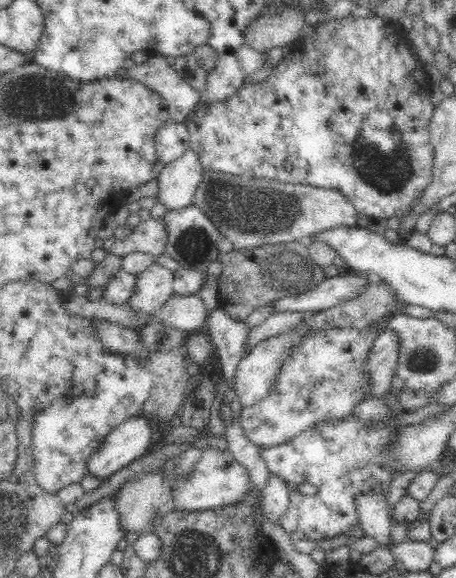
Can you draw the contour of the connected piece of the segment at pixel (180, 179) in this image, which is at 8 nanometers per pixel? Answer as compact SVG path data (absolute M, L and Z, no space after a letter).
M186 150L180 158L163 165L157 176L158 191L155 203L168 211L193 205L196 187L200 184L203 168L193 150Z

